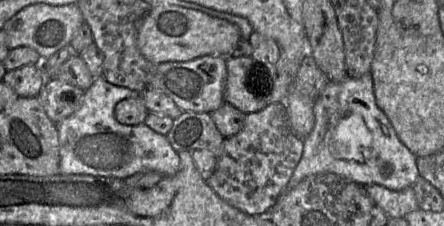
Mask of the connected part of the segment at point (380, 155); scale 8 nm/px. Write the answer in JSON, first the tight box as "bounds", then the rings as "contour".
{"bounds":[286,72,419,191],"contour":[[[371,72],[359,78],[347,76],[342,81],[328,81],[315,101],[313,112],[314,127],[303,139],[303,154],[286,190],[294,188],[308,176],[323,173],[333,173],[362,186],[378,184],[394,191],[400,191],[415,184],[419,177],[417,157],[401,142],[390,120],[377,105]]]}

